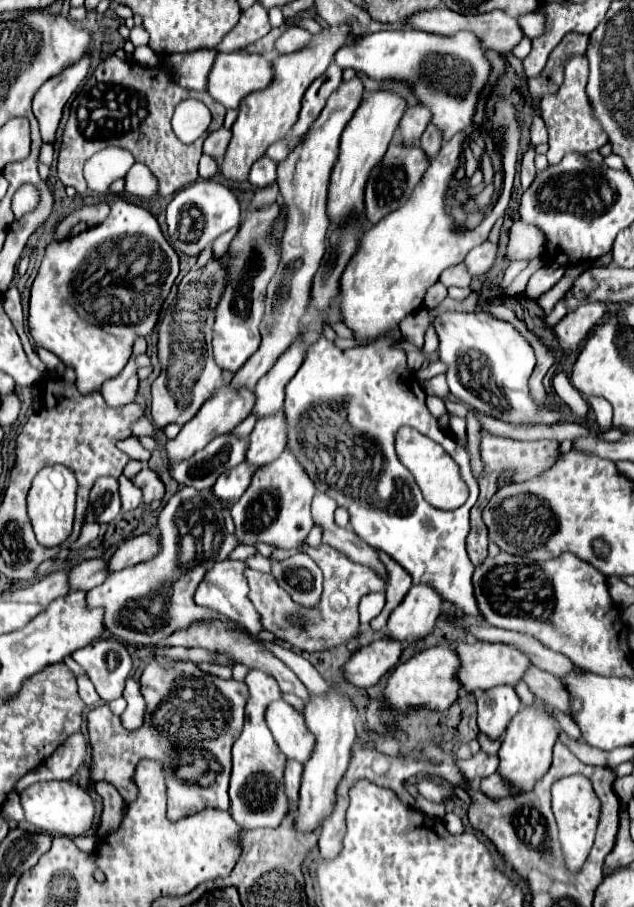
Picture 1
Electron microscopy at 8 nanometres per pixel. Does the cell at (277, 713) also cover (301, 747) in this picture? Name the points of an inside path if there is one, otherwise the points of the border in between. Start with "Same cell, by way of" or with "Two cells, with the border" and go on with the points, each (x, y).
Same cell, by way of (280, 712), (295, 728)

